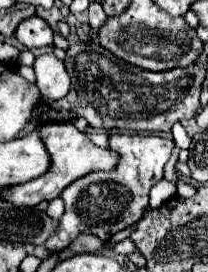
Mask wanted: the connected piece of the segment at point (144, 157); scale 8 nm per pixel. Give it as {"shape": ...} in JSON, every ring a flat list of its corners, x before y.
{"shape":[[115,133,111,135,109,149,121,153,117,171,95,175,85,175,77,179,77,183,71,183,63,193,61,199,65,201,65,215,59,219,57,233,53,233,45,249,49,253,65,249,79,233,93,233,107,241,117,231,137,223,143,215,143,209,149,205,149,189,163,179,163,167,169,161,173,153,173,139,159,137,159,135,125,135]]}

